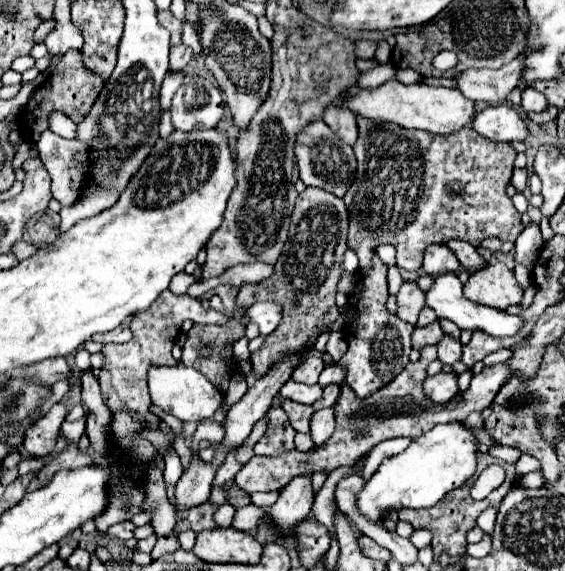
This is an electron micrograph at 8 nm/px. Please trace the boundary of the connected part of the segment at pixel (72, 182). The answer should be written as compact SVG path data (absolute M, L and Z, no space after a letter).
M44 130L38 142L38 154L52 178L52 196L70 206L80 198L80 186L88 176L90 160L86 160L86 144L64 140L52 130Z

